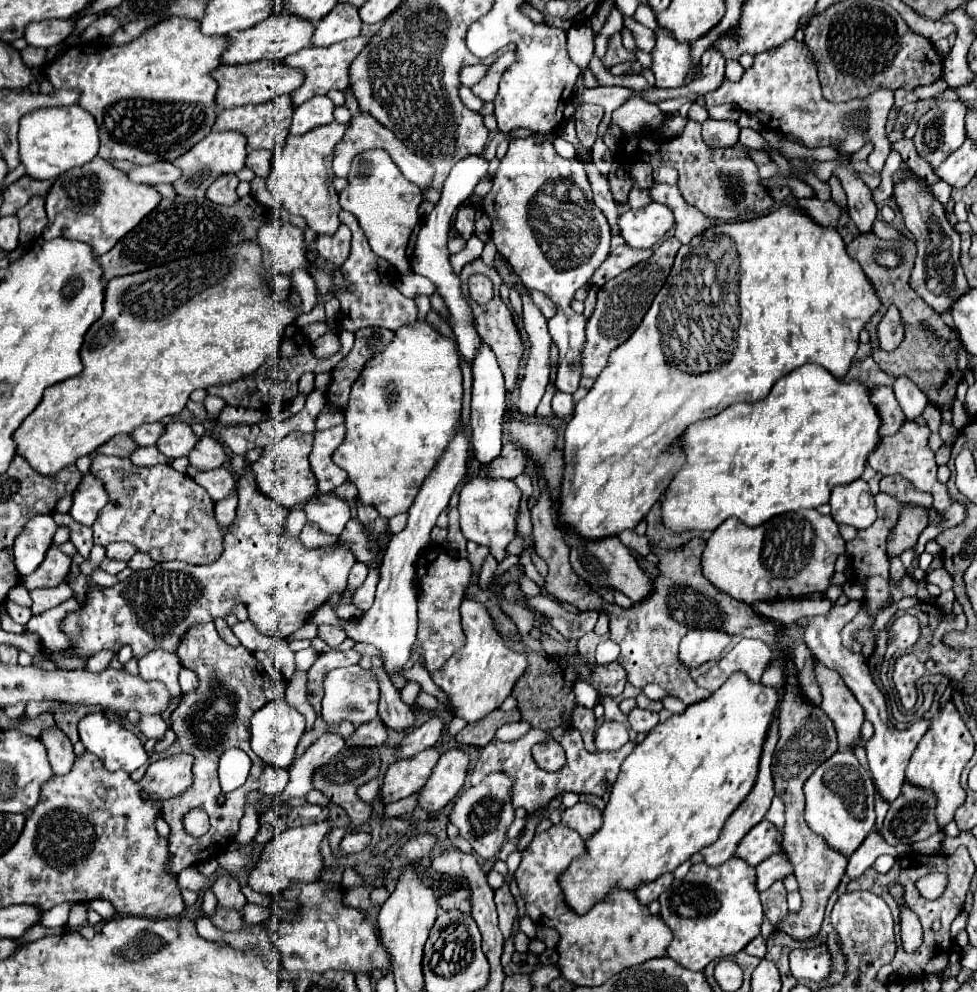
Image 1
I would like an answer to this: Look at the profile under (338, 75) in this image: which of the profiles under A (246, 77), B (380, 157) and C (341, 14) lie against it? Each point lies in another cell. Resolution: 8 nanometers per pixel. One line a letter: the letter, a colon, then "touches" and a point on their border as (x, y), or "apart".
A: touches (298, 71)
B: apart
C: touches (333, 44)

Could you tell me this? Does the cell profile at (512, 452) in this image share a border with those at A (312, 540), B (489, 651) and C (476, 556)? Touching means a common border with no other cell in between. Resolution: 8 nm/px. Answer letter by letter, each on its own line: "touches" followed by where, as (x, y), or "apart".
A: apart
B: apart
C: apart

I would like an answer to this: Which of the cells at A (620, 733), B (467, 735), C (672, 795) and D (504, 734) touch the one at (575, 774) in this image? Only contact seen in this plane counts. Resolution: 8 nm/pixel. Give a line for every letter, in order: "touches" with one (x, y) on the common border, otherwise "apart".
A: touches (613, 750)
B: touches (487, 743)
C: touches (621, 765)
D: touches (512, 740)

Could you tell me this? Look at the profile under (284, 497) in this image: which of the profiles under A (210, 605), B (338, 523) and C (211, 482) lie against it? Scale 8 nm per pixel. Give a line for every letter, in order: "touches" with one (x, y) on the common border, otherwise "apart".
A: touches (262, 494)
B: touches (311, 497)
C: apart

